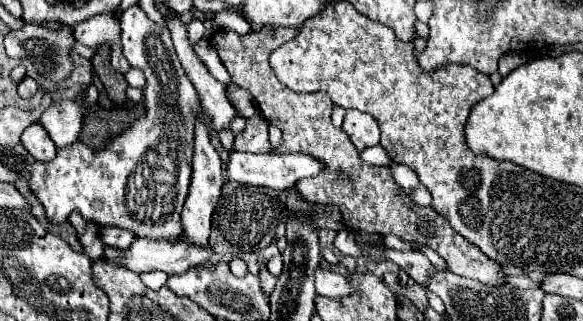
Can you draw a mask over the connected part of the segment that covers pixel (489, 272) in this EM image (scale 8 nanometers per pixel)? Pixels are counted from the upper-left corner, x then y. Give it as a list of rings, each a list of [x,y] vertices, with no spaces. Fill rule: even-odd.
[[[260,27],[258,31],[250,31],[246,35],[238,35],[230,29],[218,29],[210,43],[218,51],[220,61],[224,63],[230,79],[248,89],[256,99],[260,113],[266,117],[268,123],[280,127],[282,141],[274,149],[276,153],[308,153],[324,163],[318,175],[300,179],[296,183],[298,193],[318,205],[334,205],[342,213],[342,223],[350,231],[366,231],[378,235],[396,235],[404,241],[418,241],[420,245],[428,245],[430,249],[438,251],[446,259],[446,267],[456,273],[464,275],[488,285],[500,285],[506,277],[502,267],[496,261],[488,259],[484,253],[478,251],[476,245],[468,243],[460,233],[456,233],[448,219],[436,213],[432,207],[420,207],[410,201],[410,197],[400,189],[394,181],[390,167],[384,165],[368,165],[360,159],[360,151],[356,151],[354,143],[342,129],[336,129],[330,121],[330,113],[334,103],[326,93],[294,93],[292,89],[284,87],[276,79],[268,57],[270,53],[280,47],[282,43],[294,39],[300,33],[298,27]],[[346,173],[350,181],[338,181],[338,175]]]

